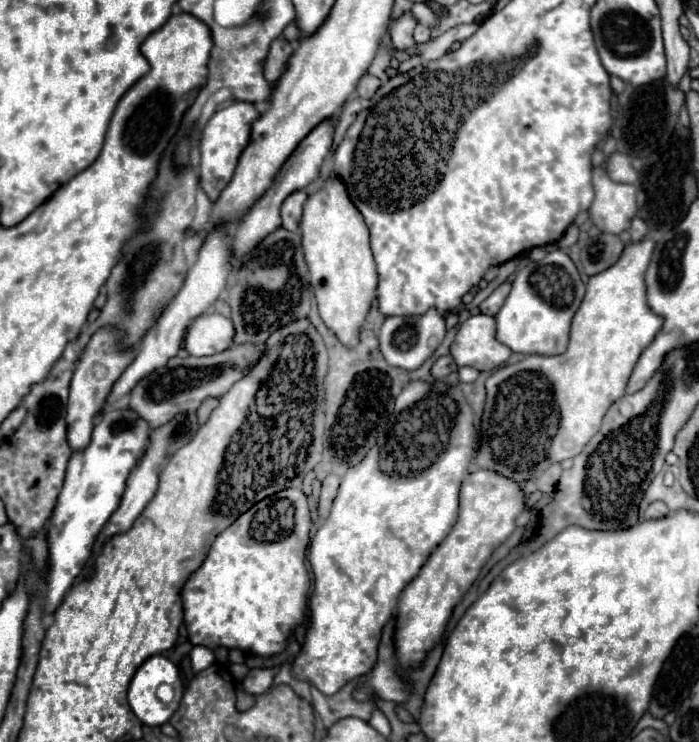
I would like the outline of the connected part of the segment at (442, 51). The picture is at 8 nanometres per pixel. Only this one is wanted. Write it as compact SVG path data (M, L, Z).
M463 24L463 26L457 26L457 28L451 28L447 30L445 34L441 34L439 38L435 40L429 40L425 44L417 44L413 54L425 58L425 60L439 60L443 58L449 50L451 50L451 44L453 42L463 42L465 38L469 38L475 30L479 28L479 24Z

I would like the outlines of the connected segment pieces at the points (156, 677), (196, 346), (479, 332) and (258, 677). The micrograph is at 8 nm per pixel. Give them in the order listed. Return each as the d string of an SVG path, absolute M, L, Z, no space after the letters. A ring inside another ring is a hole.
M151 656L145 660L129 686L129 706L135 716L147 726L165 724L173 712L179 708L183 696L183 684L177 666L165 656ZM159 684L171 684L175 688L175 700L163 704L157 700L155 690Z
M209 312L193 320L187 330L185 350L191 356L213 356L233 342L233 322L219 312Z
M477 314L465 320L449 348L455 364L477 370L497 370L507 362L511 350L495 338L495 318Z
M263 668L263 670L249 670L247 678L241 682L243 692L251 694L251 696L259 696L265 694L271 688L275 676L275 668Z

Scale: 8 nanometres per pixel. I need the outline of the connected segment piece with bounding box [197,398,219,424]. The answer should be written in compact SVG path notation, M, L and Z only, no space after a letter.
M207 398L201 406L199 406L199 410L197 410L197 418L199 418L199 424L203 424L207 418L209 418L209 414L211 414L211 410L217 406L217 398Z

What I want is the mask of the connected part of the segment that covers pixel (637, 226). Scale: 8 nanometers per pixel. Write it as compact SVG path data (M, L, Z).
M635 216L635 218L631 220L631 228L629 228L629 232L631 232L631 240L641 240L641 236L645 236L647 230L649 230L647 224L645 224L639 216Z

